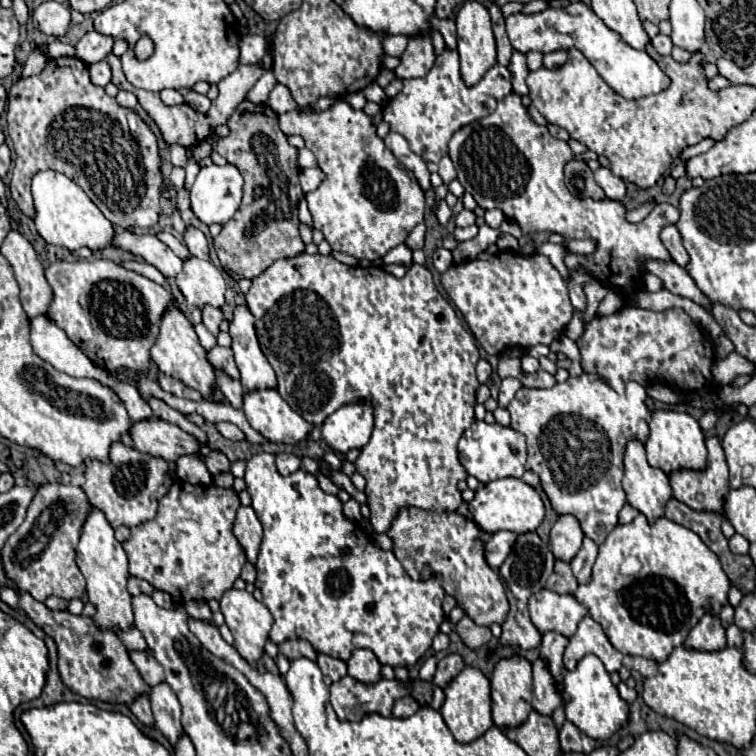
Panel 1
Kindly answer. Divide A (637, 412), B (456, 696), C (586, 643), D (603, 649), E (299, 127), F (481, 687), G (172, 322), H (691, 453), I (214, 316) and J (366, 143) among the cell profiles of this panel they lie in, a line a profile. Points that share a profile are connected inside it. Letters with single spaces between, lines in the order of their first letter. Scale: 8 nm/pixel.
A
B F
C D
E J
G
H
I

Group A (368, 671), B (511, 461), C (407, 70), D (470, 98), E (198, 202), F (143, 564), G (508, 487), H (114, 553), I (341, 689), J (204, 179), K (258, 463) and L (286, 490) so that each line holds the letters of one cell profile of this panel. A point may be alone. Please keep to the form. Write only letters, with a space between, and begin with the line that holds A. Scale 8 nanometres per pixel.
A
B
C
D
E J
F
G
H
I
K L

